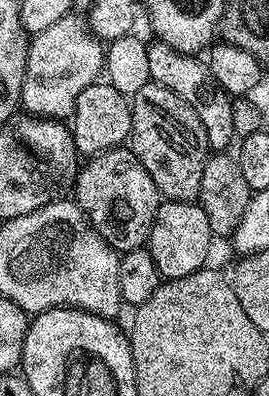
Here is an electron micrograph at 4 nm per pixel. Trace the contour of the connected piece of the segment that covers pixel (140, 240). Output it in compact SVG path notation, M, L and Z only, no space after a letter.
M119 146L111 152L100 152L97 156L89 157L81 165L72 192L86 219L115 252L131 252L149 241L158 213L160 193L156 182L148 178L148 170L144 170L129 147Z

